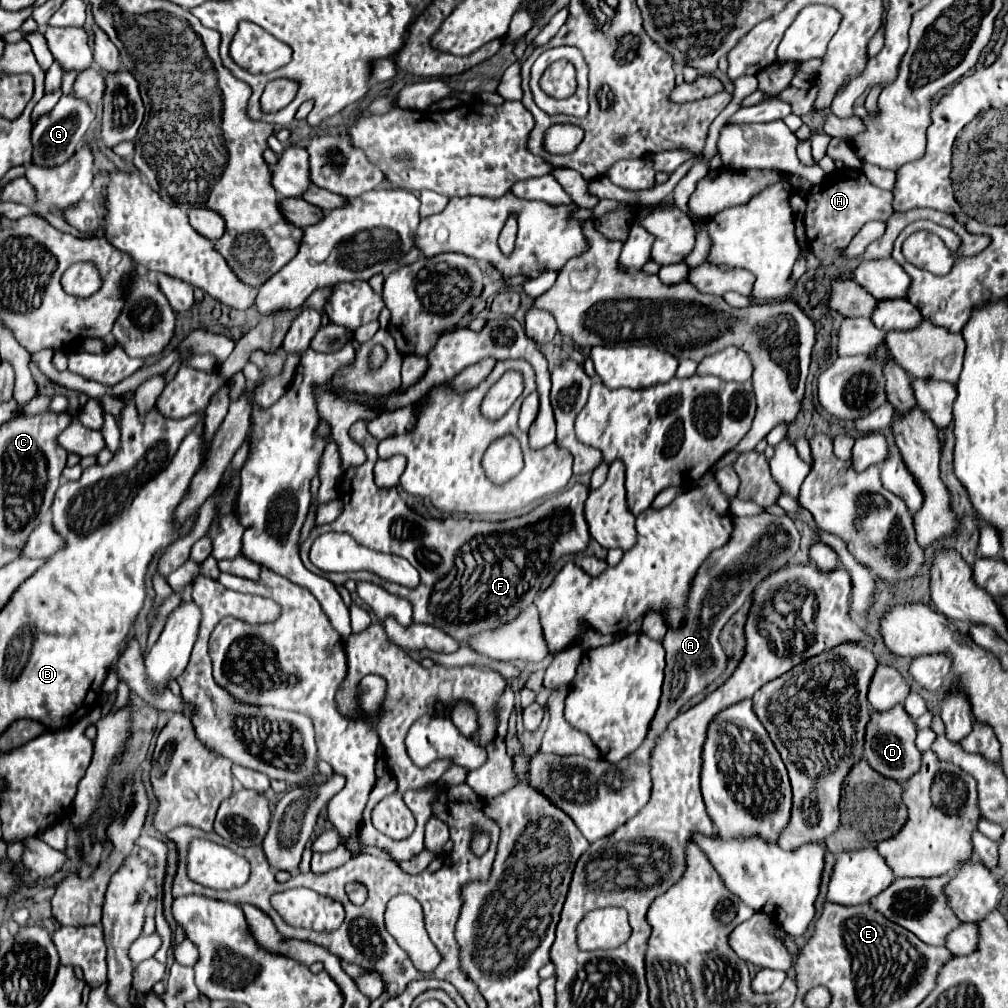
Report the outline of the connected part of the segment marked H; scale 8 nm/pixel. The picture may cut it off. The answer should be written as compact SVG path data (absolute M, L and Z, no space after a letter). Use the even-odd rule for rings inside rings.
M834 170L832 174L824 176L824 180L816 186L812 186L806 192L808 210L804 214L804 226L808 236L808 246L822 262L832 262L838 258L836 250L850 244L850 240L856 236L856 232L872 220L886 222L892 210L892 192L876 188L868 182L864 172L860 170Z

